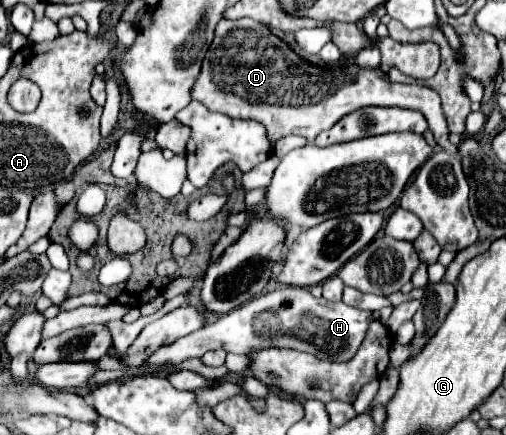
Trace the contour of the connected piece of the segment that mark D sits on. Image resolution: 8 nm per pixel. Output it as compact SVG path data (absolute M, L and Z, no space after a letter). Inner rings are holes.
M221 19L217 23L215 39L203 59L201 73L191 89L191 99L201 101L209 111L263 123L273 143L283 135L303 135L313 141L341 117L369 105L415 109L425 115L437 143L443 149L451 149L447 119L443 115L439 95L433 89L391 83L379 69L361 71L353 63L331 69L313 67L297 57L287 43L269 31L269 27L253 19ZM265 101L309 101L309 105L293 107Z

